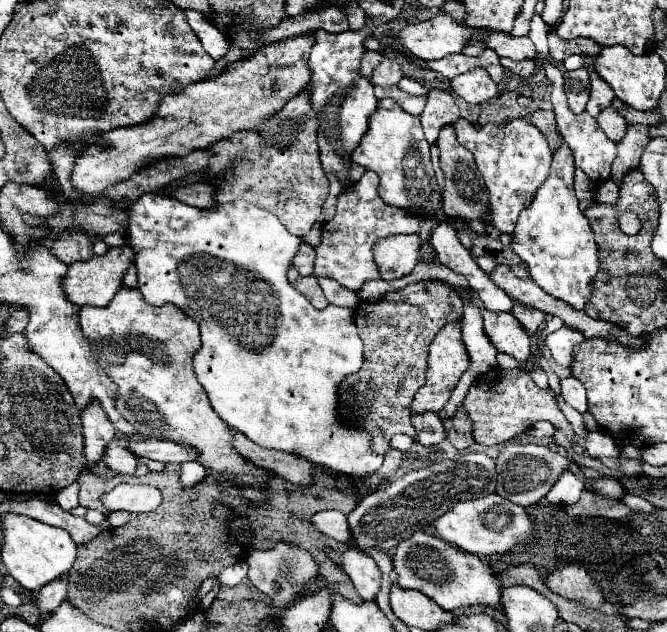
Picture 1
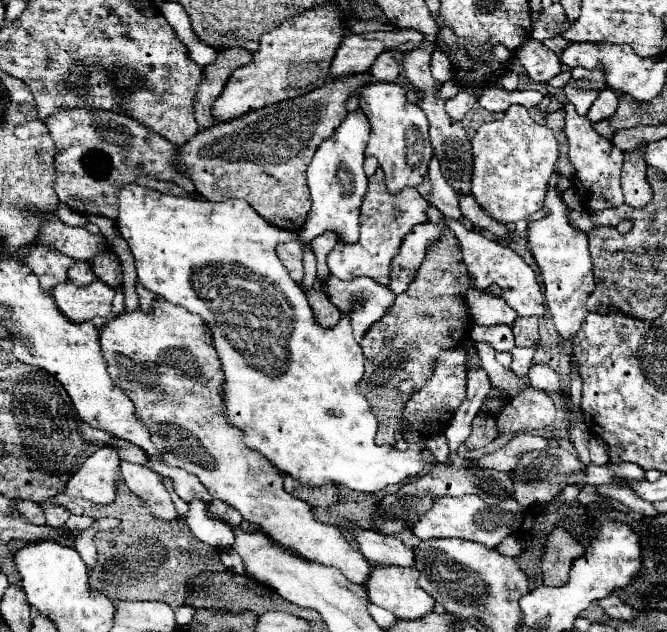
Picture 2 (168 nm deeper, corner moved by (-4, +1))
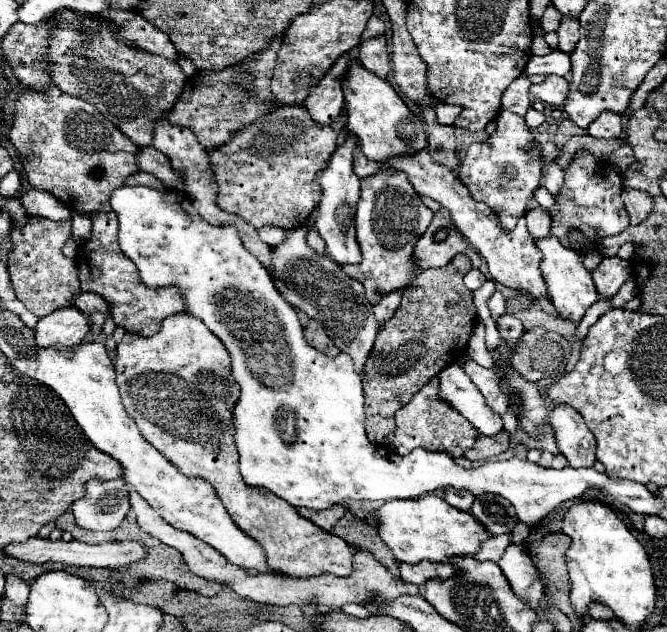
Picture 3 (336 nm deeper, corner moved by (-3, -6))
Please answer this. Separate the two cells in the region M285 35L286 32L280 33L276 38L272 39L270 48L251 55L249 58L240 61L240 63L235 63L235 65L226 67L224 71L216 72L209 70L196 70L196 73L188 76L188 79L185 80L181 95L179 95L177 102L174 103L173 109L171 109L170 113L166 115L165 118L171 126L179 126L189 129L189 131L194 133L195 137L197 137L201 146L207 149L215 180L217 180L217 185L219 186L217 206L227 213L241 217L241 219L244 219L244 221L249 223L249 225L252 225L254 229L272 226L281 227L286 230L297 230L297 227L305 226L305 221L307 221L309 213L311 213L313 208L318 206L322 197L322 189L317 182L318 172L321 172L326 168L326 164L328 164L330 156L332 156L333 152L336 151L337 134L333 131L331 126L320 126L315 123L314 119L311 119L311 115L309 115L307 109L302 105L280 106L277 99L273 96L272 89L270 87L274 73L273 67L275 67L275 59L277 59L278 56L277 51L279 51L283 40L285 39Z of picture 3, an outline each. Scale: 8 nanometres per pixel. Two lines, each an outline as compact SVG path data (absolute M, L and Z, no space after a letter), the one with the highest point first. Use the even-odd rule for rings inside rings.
M286 32L280 33L276 38L272 39L270 48L251 55L249 58L240 61L240 63L226 67L224 71L196 70L196 73L188 76L188 79L185 80L181 95L177 98L177 102L174 103L173 109L166 115L165 120L171 126L189 129L197 137L201 146L205 147L209 152L228 143L232 135L237 134L238 131L245 129L245 127L249 127L249 125L253 125L253 123L257 123L264 115L273 113L279 104L273 96L270 84L274 73L273 67L276 64L275 59L278 56L277 51L279 51L285 35Z
M282 105L264 115L253 125L232 135L225 145L208 152L215 180L219 186L217 206L221 210L241 217L254 229L265 226L297 230L305 226L311 210L318 206L322 189L317 182L318 172L326 168L330 156L336 151L337 134L331 126L320 126L302 105Z

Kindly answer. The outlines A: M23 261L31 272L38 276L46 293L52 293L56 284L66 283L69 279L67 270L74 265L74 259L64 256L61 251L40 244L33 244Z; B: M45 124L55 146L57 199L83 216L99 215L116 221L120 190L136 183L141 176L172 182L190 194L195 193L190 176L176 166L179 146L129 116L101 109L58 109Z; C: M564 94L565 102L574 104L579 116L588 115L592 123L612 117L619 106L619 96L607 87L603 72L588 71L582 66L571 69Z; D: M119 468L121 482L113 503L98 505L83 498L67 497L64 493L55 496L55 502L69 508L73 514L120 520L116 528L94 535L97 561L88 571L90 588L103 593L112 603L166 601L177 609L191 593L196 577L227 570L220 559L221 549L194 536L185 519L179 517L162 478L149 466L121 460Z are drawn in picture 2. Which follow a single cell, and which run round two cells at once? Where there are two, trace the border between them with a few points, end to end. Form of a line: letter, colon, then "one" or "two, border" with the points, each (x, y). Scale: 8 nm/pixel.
A: one
B: one
C: two, border (606, 87), (597, 94), (589, 106), (587, 114)
D: two, border (121, 482), (150, 509), (153, 515), (171, 521), (179, 518)

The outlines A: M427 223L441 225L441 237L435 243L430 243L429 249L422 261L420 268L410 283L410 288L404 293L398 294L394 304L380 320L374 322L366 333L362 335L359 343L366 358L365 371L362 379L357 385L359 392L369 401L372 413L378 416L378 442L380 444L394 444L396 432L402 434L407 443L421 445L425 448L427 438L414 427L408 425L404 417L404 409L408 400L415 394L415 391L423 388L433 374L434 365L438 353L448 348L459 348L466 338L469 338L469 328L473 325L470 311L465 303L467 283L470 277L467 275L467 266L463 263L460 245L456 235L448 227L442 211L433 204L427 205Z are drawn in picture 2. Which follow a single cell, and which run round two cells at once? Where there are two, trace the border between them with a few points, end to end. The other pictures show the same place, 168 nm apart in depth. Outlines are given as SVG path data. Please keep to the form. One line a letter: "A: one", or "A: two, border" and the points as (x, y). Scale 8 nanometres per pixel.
A: one

